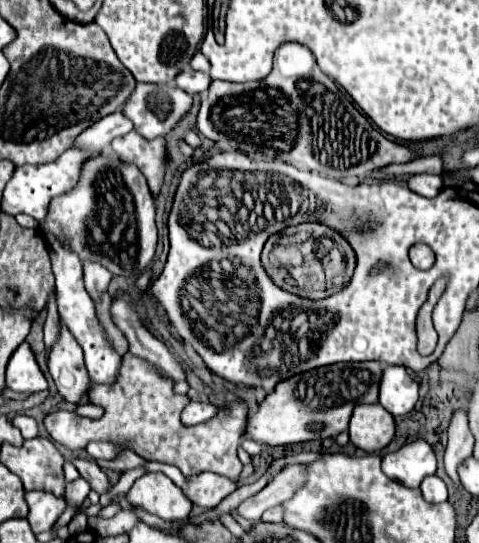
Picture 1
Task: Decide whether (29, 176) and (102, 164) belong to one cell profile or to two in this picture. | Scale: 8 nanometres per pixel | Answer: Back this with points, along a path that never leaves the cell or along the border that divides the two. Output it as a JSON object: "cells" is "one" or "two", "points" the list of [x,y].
{"cells":"two","points":[[41,225],[47,220],[52,200],[65,193],[70,193],[77,186],[85,161],[88,158],[92,159],[94,156],[102,155],[103,153]]}

